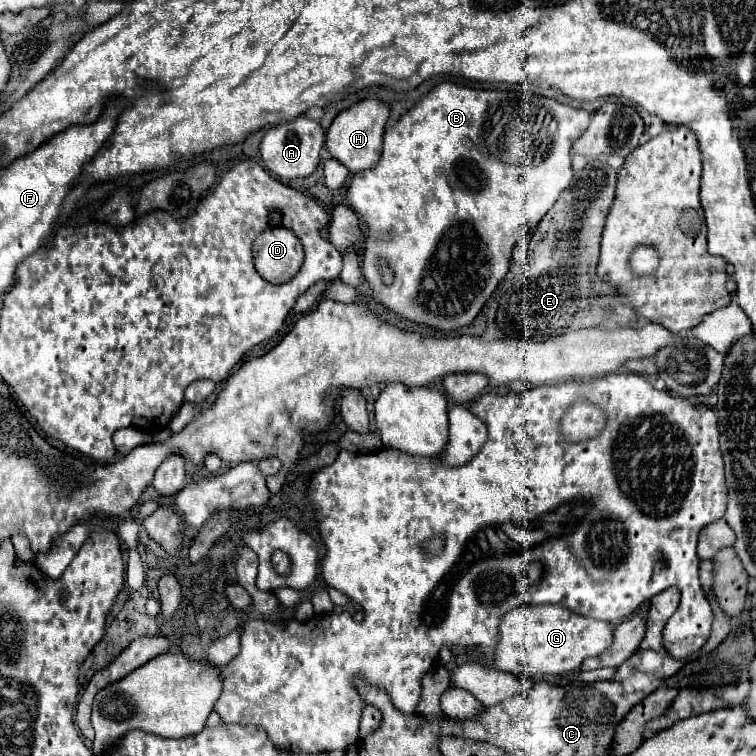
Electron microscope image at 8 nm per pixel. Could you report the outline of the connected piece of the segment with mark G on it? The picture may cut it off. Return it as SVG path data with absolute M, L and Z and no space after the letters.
M518 605L500 621L500 643L494 667L514 675L564 675L578 671L586 657L604 653L612 645L612 625L582 617L560 605Z

